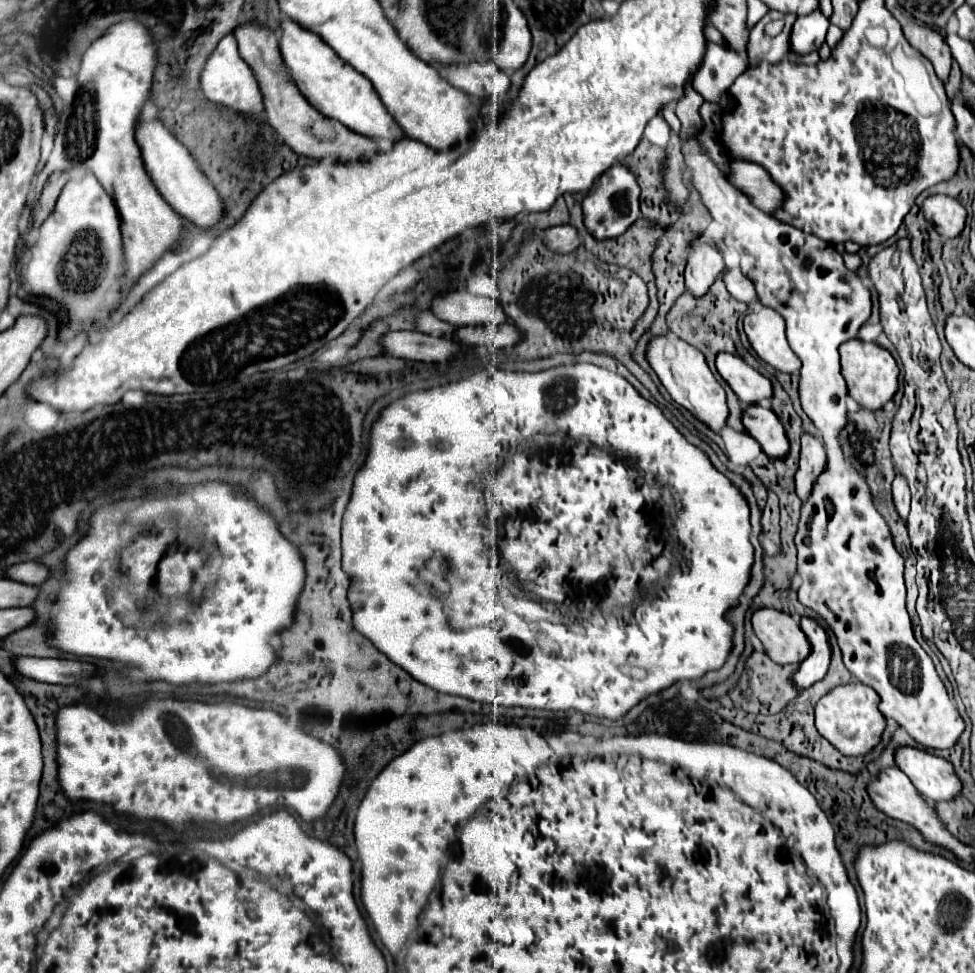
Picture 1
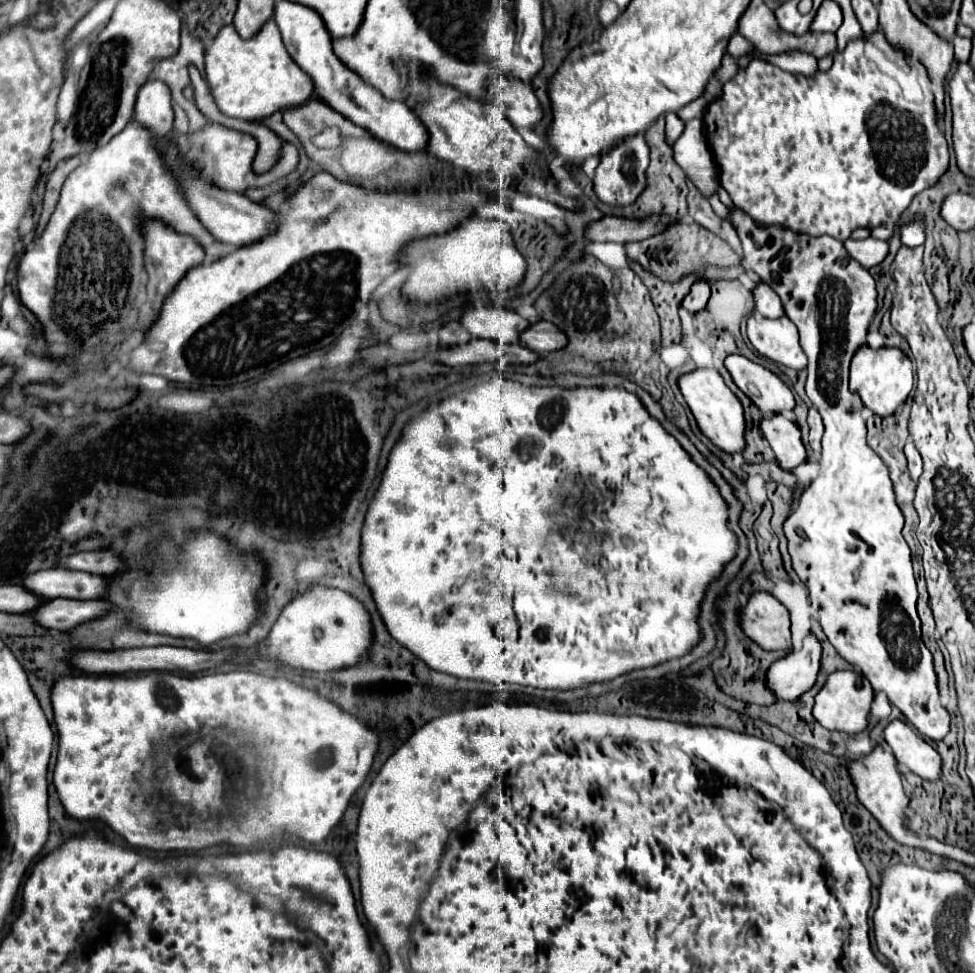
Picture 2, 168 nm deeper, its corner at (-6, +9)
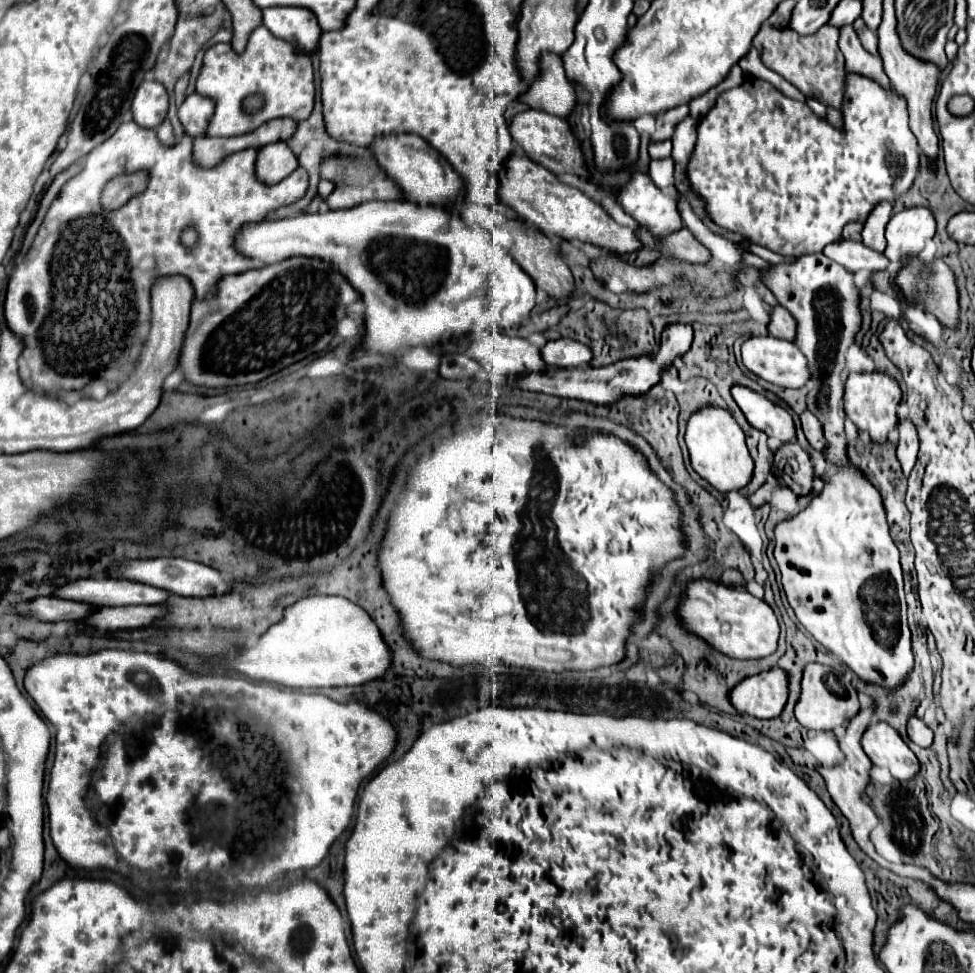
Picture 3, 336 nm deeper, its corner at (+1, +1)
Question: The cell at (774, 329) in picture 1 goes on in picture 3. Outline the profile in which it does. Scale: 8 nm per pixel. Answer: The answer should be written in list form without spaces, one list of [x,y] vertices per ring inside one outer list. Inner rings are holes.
[[[771,335],[769,337],[751,337],[751,339],[747,339],[743,343],[741,353],[743,353],[745,367],[751,373],[755,373],[757,377],[761,377],[761,379],[765,379],[765,381],[769,381],[773,385],[779,385],[783,389],[801,389],[809,381],[809,377],[811,377],[805,355],[791,341],[775,339]]]

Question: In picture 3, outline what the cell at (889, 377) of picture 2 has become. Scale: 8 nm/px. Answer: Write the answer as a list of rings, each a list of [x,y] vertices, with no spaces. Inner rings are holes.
[[[851,373],[845,387],[845,415],[859,431],[869,433],[871,441],[885,443],[889,431],[897,425],[897,405],[901,401],[901,389],[895,379],[883,373]]]

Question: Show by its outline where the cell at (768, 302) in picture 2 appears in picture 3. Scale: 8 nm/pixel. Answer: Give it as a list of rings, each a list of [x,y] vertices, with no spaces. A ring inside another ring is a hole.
[[[781,305],[773,309],[771,313],[771,323],[769,323],[769,333],[777,339],[787,339],[787,341],[795,341],[797,335],[797,323],[793,319],[793,315],[783,309]]]

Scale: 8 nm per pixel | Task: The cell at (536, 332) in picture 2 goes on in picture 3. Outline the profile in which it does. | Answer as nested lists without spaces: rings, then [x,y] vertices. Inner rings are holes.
[[[559,339],[559,341],[549,341],[543,351],[543,361],[549,367],[581,367],[581,365],[589,365],[593,355],[591,349],[581,345],[579,341],[571,341],[571,339]]]

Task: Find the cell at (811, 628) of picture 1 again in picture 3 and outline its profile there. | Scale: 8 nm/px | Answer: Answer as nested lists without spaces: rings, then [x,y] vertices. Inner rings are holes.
[[[771,669],[757,673],[729,691],[729,703],[743,715],[757,719],[777,717],[787,701],[787,673]]]

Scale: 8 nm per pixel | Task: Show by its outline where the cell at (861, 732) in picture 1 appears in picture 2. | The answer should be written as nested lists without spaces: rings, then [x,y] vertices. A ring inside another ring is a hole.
[[[850,669],[838,671],[830,675],[830,679],[826,681],[828,683],[824,683],[822,691],[816,695],[816,705],[812,711],[816,721],[830,731],[842,731],[848,735],[864,731],[868,727],[868,717],[870,717],[872,701],[874,701],[874,691],[870,687],[870,681],[864,675]]]

